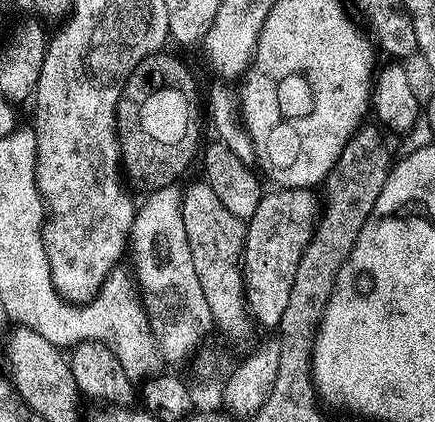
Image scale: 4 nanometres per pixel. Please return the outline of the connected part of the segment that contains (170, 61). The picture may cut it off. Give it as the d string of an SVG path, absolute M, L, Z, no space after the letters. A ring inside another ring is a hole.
M158 53L156 55L149 55L143 61L139 61L139 65L135 69L136 75L169 75L169 93L171 87L177 91L181 91L185 103L181 103L181 111L173 109L173 111L165 111L171 113L173 123L177 125L177 113L181 113L181 135L177 133L177 139L173 139L173 131L167 133L167 125L169 123L161 123L167 117L161 117L161 111L155 111L155 123L157 129L153 131L149 125L149 105L145 105L147 109L143 109L143 117L137 123L137 117L133 113L133 83L131 80L127 81L127 85L121 94L119 105L117 106L117 130L118 138L121 141L121 158L127 164L127 175L133 179L138 179L141 183L146 183L146 188L152 189L155 187L172 187L178 182L177 178L188 169L189 166L194 166L195 160L199 155L199 144L201 139L201 119L203 123L203 95L197 92L197 79L189 72L189 67L181 59L176 59L173 55L165 55L166 53Z

